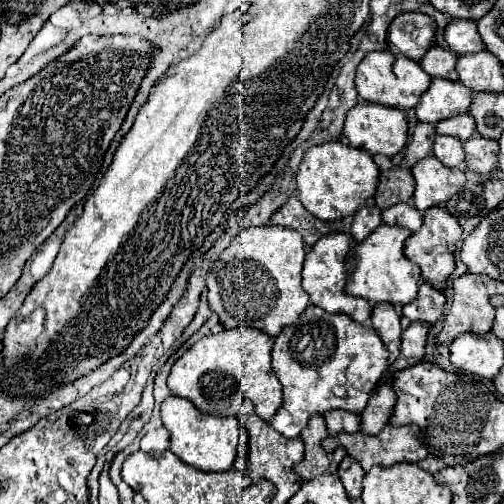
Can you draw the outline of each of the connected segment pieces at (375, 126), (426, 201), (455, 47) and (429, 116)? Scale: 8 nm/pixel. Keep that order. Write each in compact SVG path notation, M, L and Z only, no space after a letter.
M359 102L347 112L345 128L343 134L349 138L351 146L359 150L367 150L369 154L383 154L383 156L395 156L403 150L407 144L407 118L405 112L399 108L389 108L383 104L369 104L369 102Z
M435 156L423 158L411 170L417 182L413 204L421 212L445 204L465 184L465 174L459 168L447 168Z
M451 20L447 24L445 42L459 56L461 54L481 52L485 48L483 40L481 40L481 36L477 32L477 24L475 22L465 22L465 20Z
M433 78L429 90L421 96L415 112L419 122L437 124L445 118L465 114L471 104L471 90L461 82Z

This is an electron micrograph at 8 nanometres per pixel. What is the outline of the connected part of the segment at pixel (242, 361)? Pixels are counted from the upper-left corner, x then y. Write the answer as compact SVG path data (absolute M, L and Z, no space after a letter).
M233 328L205 336L173 364L167 386L171 394L191 400L197 410L211 416L235 416L243 398L249 398L255 402L257 416L271 420L283 402L281 384L271 370L271 348L273 338L253 328Z

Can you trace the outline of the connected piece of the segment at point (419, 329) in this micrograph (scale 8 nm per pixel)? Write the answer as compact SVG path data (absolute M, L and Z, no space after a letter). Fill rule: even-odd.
M411 322L401 336L401 356L389 366L387 374L395 374L399 370L405 370L409 366L415 366L425 356L425 340L427 340L427 322Z

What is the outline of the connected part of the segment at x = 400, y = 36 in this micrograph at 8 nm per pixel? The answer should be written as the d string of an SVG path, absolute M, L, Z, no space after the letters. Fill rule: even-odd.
M405 12L389 24L387 44L395 56L401 54L411 60L421 60L433 46L433 36L435 22L431 16L421 12Z

